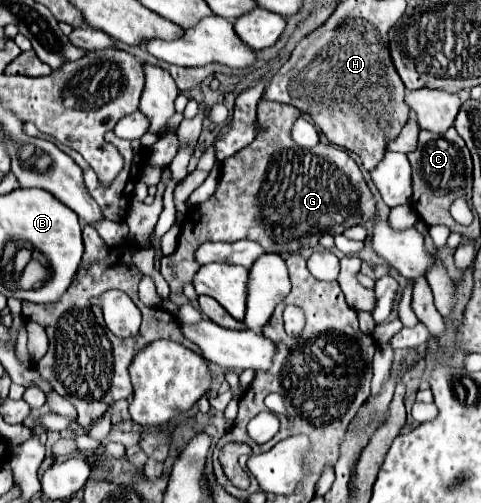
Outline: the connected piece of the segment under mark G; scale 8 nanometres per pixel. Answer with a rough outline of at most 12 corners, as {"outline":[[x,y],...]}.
{"outline":[[259,99],[255,141],[221,163],[160,273],[181,295],[201,243],[311,249],[377,217],[361,167],[291,139]]}

